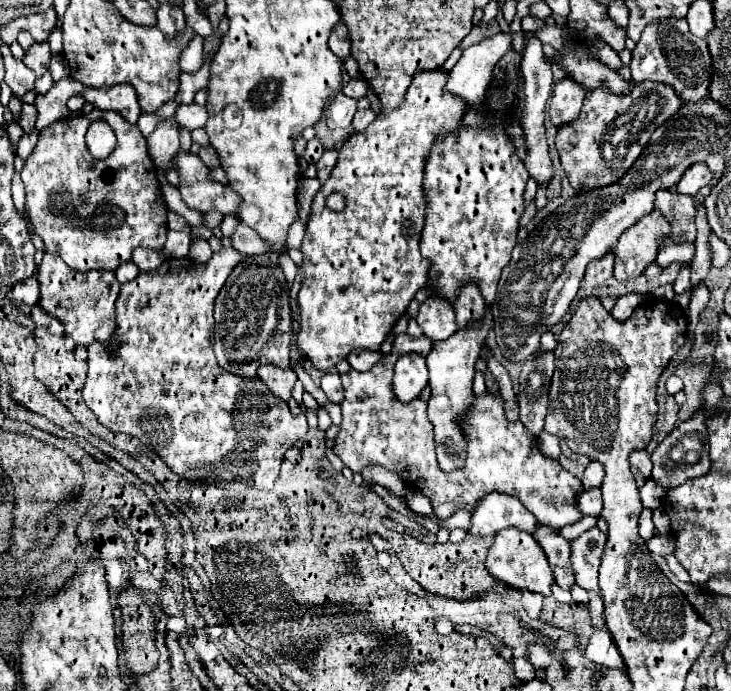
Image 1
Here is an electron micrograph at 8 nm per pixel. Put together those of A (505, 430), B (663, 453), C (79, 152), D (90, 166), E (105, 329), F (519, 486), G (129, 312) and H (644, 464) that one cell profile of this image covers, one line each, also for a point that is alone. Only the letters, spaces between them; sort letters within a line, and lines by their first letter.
A F
B
C D
E
G
H

